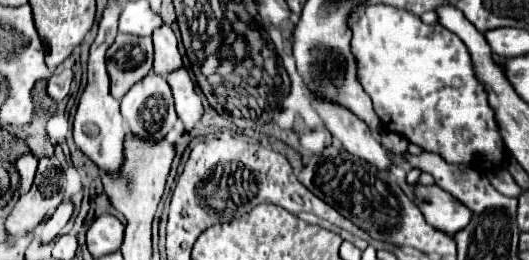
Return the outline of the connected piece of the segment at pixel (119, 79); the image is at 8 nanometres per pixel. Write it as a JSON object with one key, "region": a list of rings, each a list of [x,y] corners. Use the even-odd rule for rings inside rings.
{"region":[[[118,34],[106,52],[106,66],[112,82],[112,96],[120,100],[152,70],[152,38]]]}

